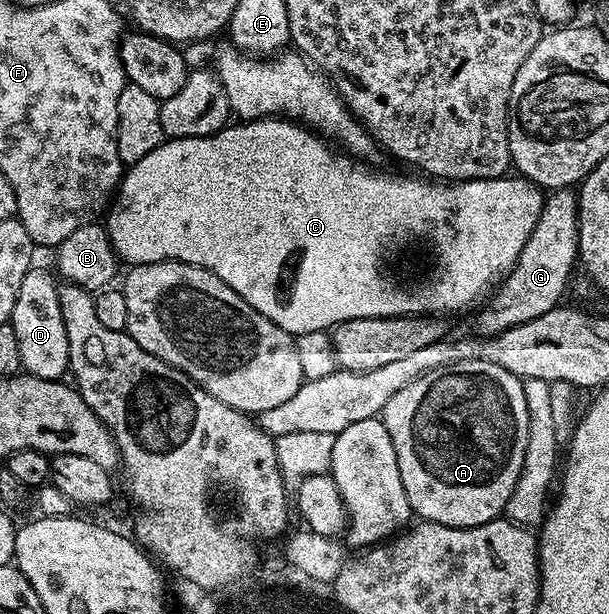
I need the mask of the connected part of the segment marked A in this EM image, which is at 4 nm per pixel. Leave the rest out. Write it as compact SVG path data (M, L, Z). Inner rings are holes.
M474 359L433 369L389 397L381 418L397 449L405 497L420 520L476 527L506 512L529 445L523 382L499 364Z

